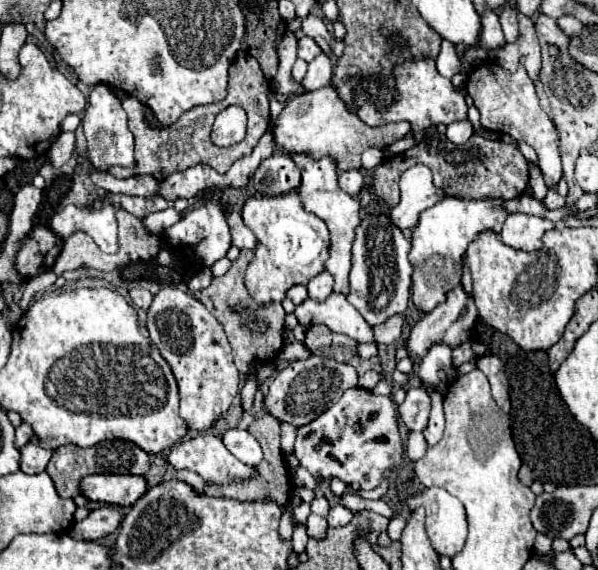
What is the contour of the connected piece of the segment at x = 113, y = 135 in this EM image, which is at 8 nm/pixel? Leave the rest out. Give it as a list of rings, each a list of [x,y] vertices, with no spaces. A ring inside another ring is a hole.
[[[96,83],[92,87],[88,109],[84,111],[84,117],[82,117],[82,127],[88,139],[90,163],[94,167],[98,167],[100,171],[108,171],[110,165],[122,165],[122,167],[134,165],[134,137],[128,129],[128,117],[126,117],[126,111],[122,109],[122,101],[116,97],[110,85]]]

